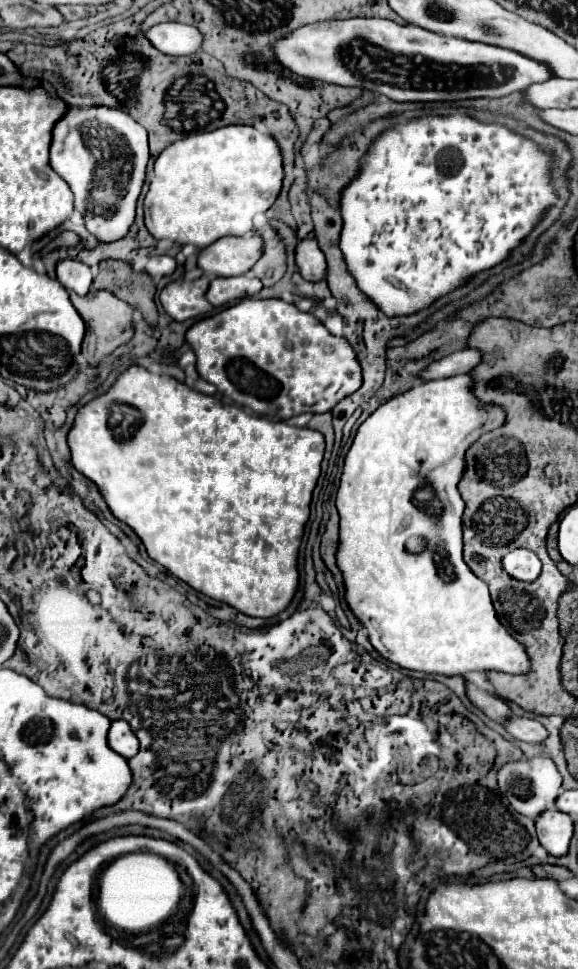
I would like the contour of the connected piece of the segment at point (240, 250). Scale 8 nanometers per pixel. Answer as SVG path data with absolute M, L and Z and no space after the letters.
M256 234L226 236L198 256L198 266L212 276L240 276L246 274L262 256L264 242Z

